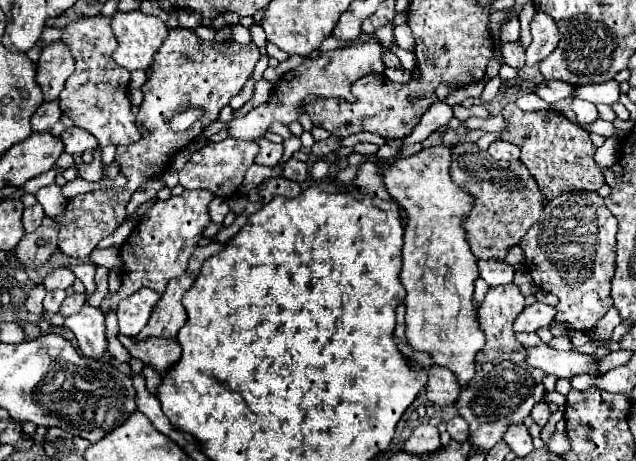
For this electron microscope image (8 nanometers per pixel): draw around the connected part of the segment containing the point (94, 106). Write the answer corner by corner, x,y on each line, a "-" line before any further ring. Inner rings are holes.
94,16
70,22
64,28
62,42
70,48
70,54
76,60
76,70
70,74
66,88
60,94
60,106
64,114
74,122
74,126
96,136
100,146
122,146
140,140
142,134
134,122
134,114
130,110
130,100
126,94
130,72
122,70
122,66
112,60
118,42
114,38
110,18

